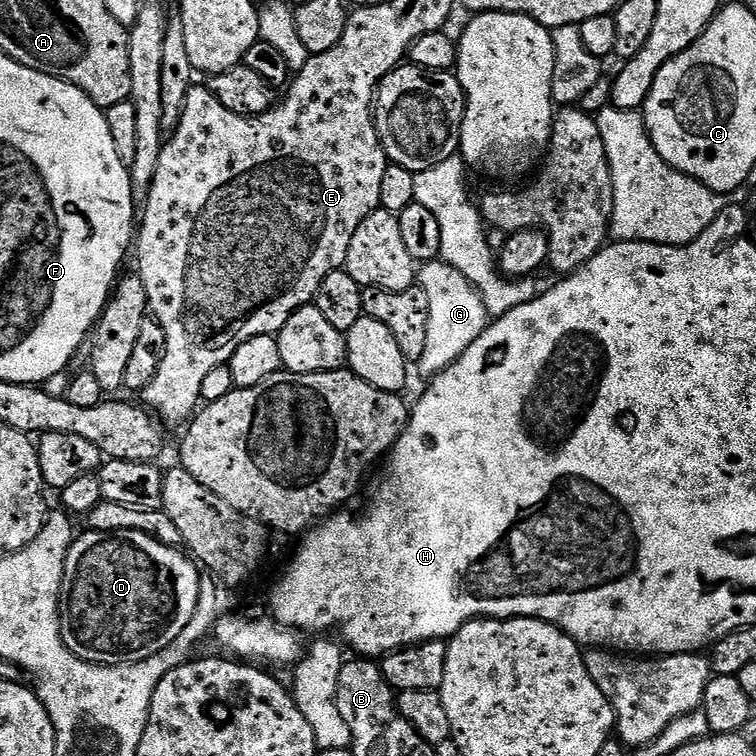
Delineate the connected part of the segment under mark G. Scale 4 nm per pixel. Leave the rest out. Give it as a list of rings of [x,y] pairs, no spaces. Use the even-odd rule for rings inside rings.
[[[442,259],[429,260],[419,269],[418,287],[430,302],[426,350],[422,350],[418,368],[425,378],[431,378],[466,354],[470,342],[488,329],[490,317],[476,287]]]

